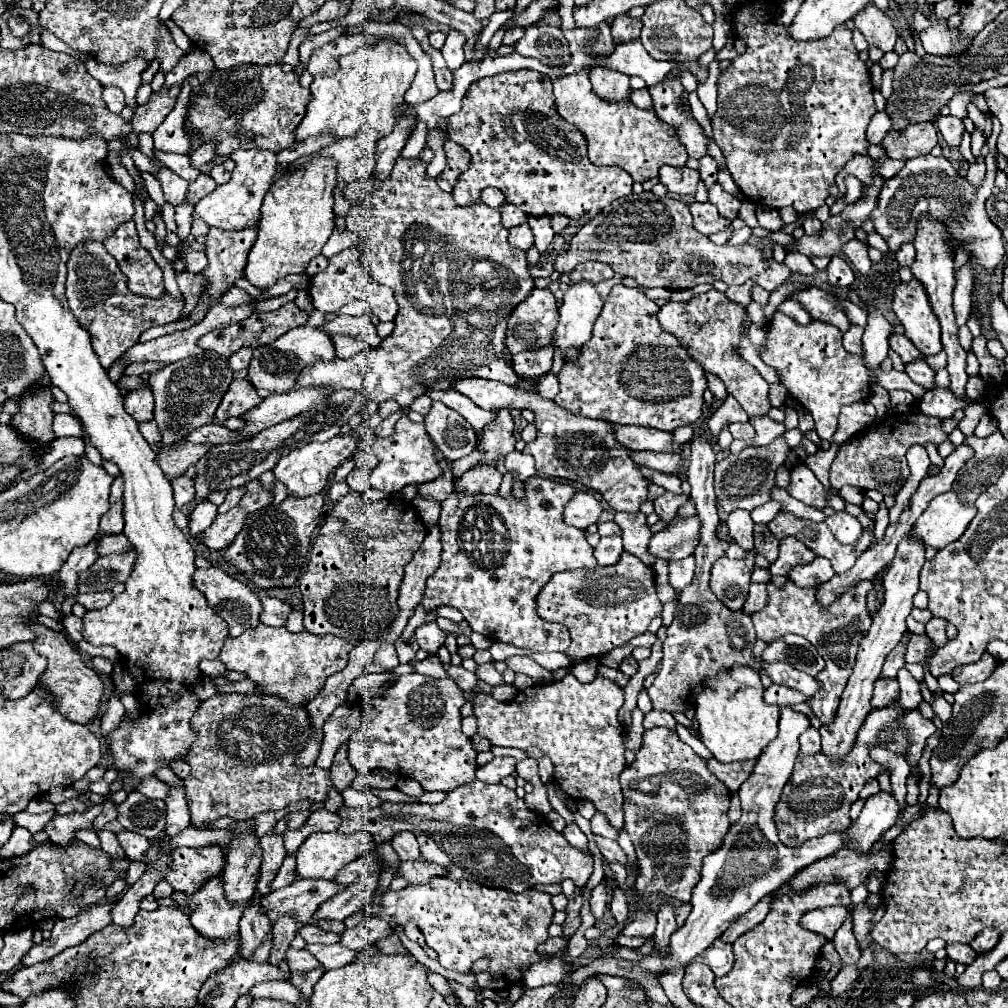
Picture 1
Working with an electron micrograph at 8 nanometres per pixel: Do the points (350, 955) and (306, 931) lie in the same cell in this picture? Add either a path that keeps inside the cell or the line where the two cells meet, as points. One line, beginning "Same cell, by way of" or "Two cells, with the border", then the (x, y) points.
Two cells, with the border (307, 944), (319, 943), (324, 945), (331, 945), (341, 941)

